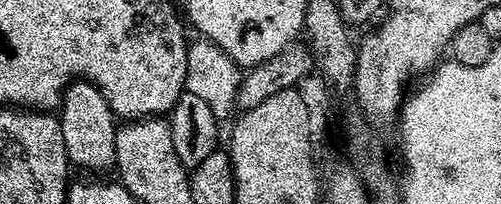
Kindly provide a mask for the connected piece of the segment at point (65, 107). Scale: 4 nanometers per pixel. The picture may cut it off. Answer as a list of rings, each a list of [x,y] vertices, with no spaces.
[[[85,80],[72,81],[62,92],[58,119],[70,164],[89,169],[91,173],[103,173],[101,171],[107,168],[110,170],[115,165],[115,137],[119,125],[96,84]]]

